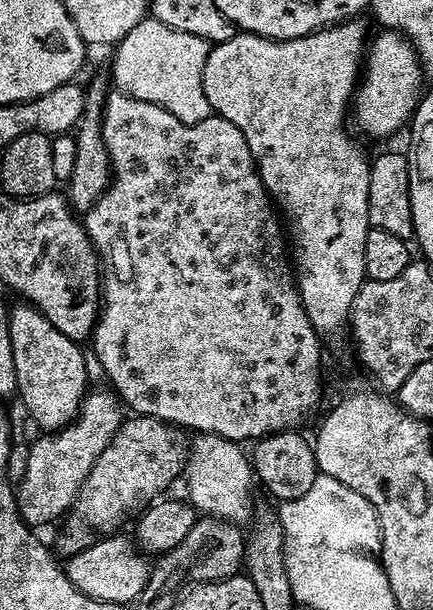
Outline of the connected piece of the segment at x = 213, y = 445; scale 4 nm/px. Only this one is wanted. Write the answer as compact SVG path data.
M199 434L189 444L189 455L185 469L185 481L187 480L186 499L196 513L203 516L213 516L217 520L230 520L232 524L239 526L250 521L253 515L253 499L251 500L251 480L253 484L253 469L248 453L242 452L240 445L233 440L226 440L220 436L208 436Z

